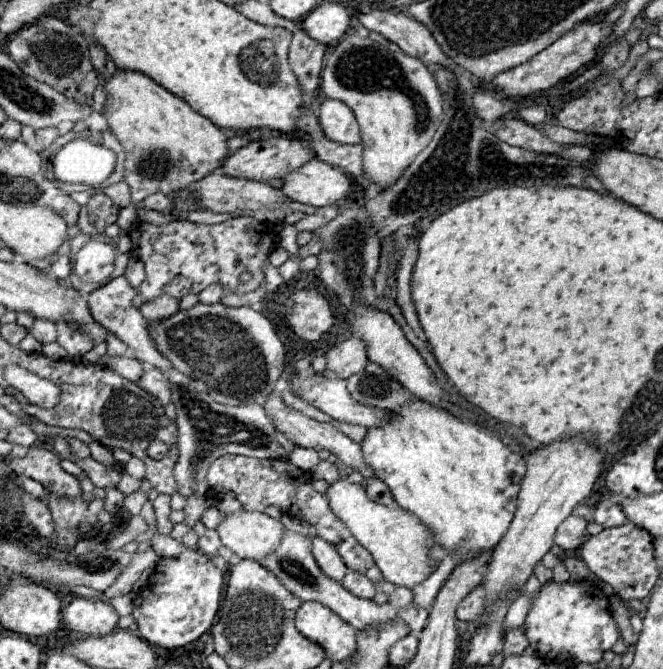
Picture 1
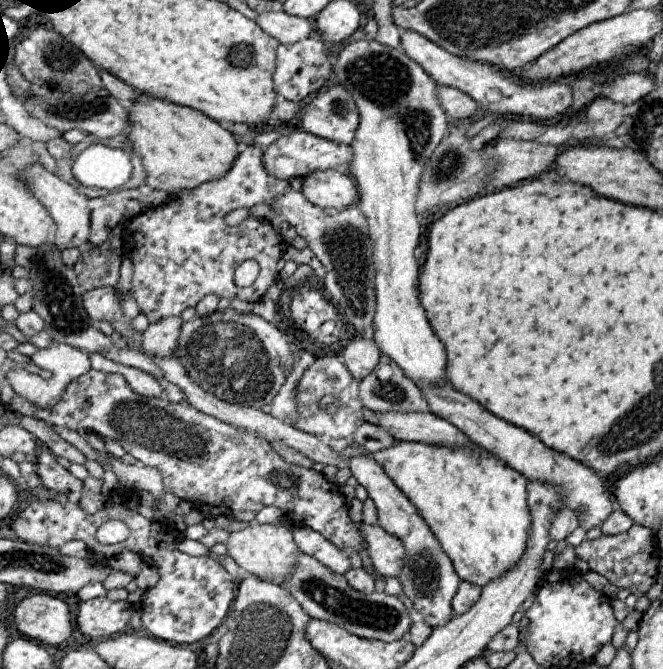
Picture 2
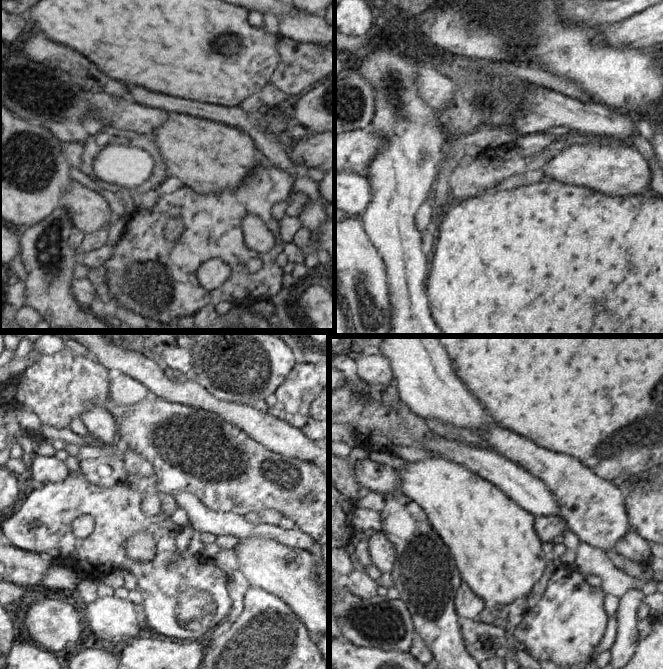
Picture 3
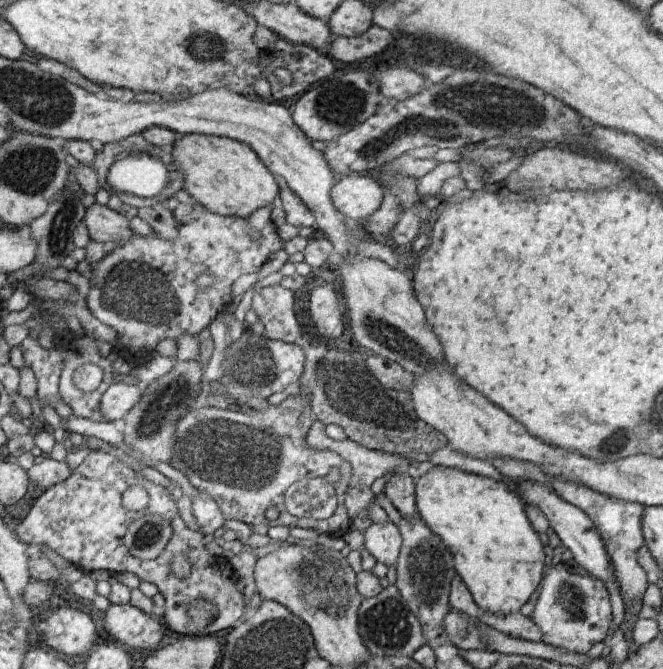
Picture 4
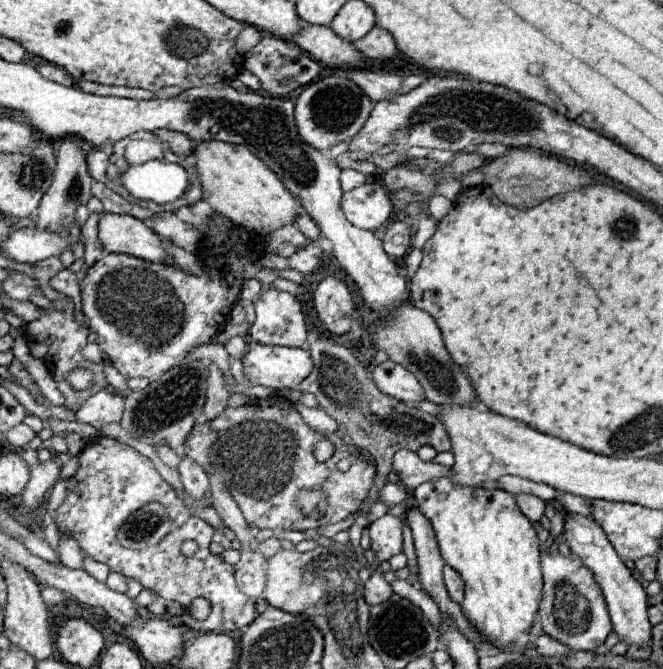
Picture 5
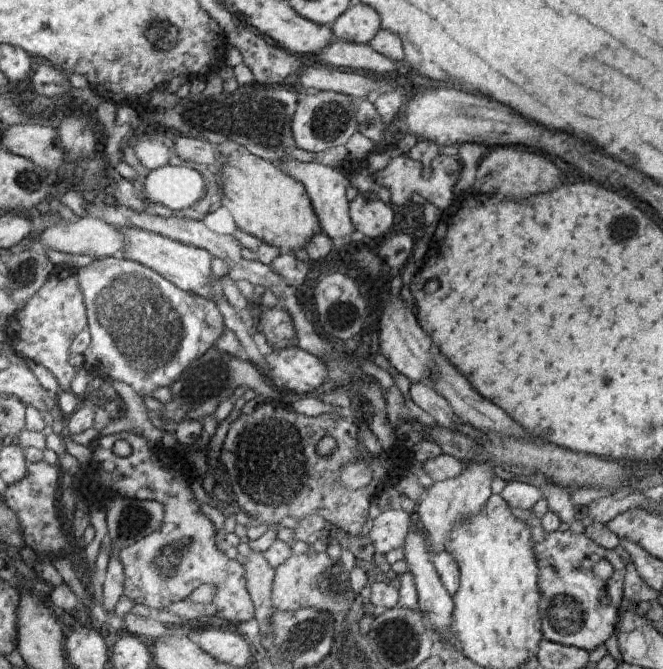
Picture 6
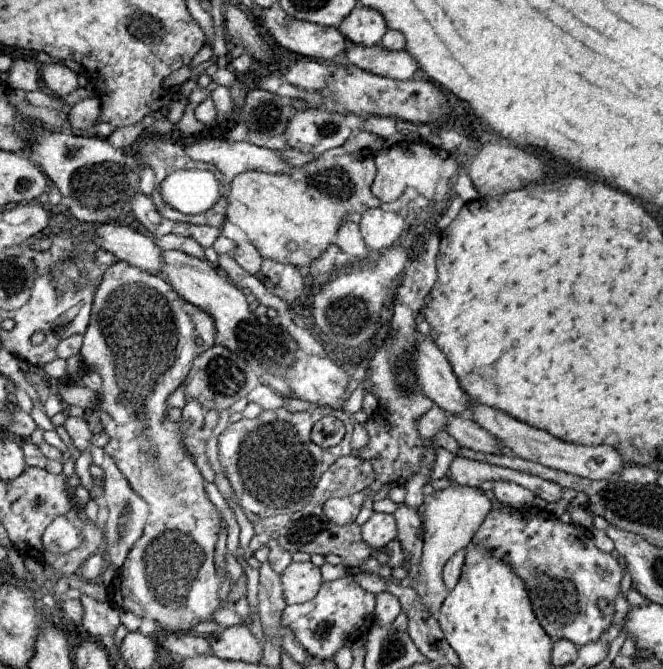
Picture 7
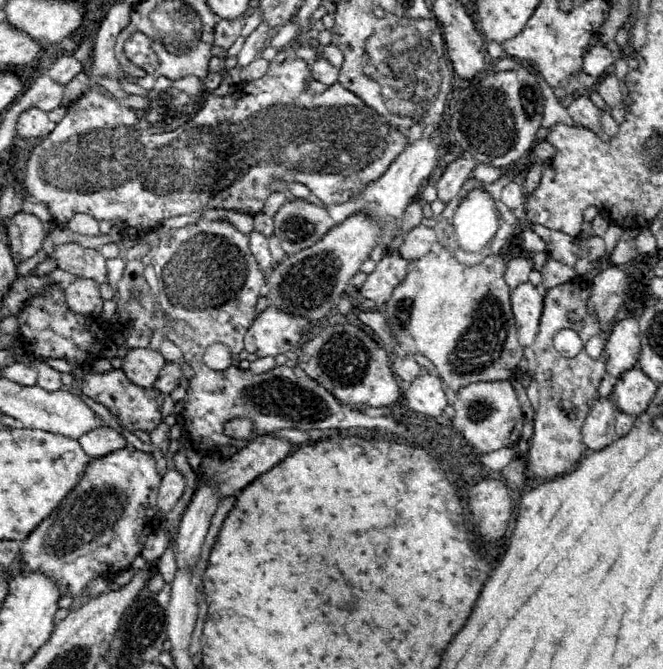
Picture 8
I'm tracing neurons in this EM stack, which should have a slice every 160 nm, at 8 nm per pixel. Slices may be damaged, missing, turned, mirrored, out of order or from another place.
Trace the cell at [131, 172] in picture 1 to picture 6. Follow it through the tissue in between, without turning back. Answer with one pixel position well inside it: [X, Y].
[265, 202]

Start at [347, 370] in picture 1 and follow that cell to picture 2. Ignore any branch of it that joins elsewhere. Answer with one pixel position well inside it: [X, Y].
[362, 356]

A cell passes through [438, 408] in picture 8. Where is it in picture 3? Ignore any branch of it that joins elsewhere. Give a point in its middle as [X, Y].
[350, 193]

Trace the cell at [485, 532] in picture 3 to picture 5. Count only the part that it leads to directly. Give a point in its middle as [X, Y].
[480, 531]

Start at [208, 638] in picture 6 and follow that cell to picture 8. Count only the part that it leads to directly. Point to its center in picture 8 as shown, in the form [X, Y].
[25, 234]

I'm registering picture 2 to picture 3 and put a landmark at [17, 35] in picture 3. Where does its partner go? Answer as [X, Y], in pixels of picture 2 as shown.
[15, 42]

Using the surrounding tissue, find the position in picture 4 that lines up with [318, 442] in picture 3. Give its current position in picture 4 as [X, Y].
[324, 443]

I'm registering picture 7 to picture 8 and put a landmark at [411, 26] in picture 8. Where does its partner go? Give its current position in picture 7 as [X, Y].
[19, 274]

